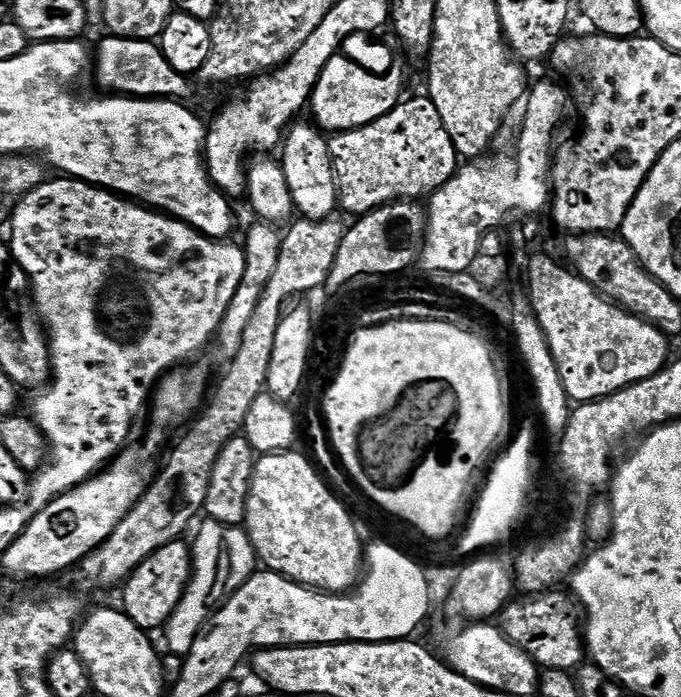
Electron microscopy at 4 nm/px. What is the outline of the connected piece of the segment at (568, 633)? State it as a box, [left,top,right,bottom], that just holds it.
[500,590,584,672]

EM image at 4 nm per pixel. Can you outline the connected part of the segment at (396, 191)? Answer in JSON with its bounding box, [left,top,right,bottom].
[328,94,458,218]

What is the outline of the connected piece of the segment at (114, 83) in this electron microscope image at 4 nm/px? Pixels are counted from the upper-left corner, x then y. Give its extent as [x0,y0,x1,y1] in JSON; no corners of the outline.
[94,34,189,98]

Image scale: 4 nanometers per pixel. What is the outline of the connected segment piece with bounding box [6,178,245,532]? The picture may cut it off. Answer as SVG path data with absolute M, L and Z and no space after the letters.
M71 178L45 179L30 194L26 194L18 202L18 206L10 217L10 247L12 258L28 275L30 296L34 301L35 311L42 321L42 327L50 341L50 379L43 390L37 391L32 400L31 419L44 431L44 439L48 445L50 462L45 463L39 472L30 480L30 495L23 504L6 506L6 528L20 528L23 532L34 517L41 512L54 498L66 494L70 489L78 487L91 476L101 471L129 443L128 435L140 415L145 415L146 405L153 395L154 389L165 376L169 375L183 360L191 358L208 344L208 339L219 333L220 325L227 314L231 299L243 282L245 245L228 244L227 239L212 240L204 236L197 228L192 228L185 220L177 220L157 209L149 208L131 198L125 198L107 188L98 188L94 184L77 182Z

